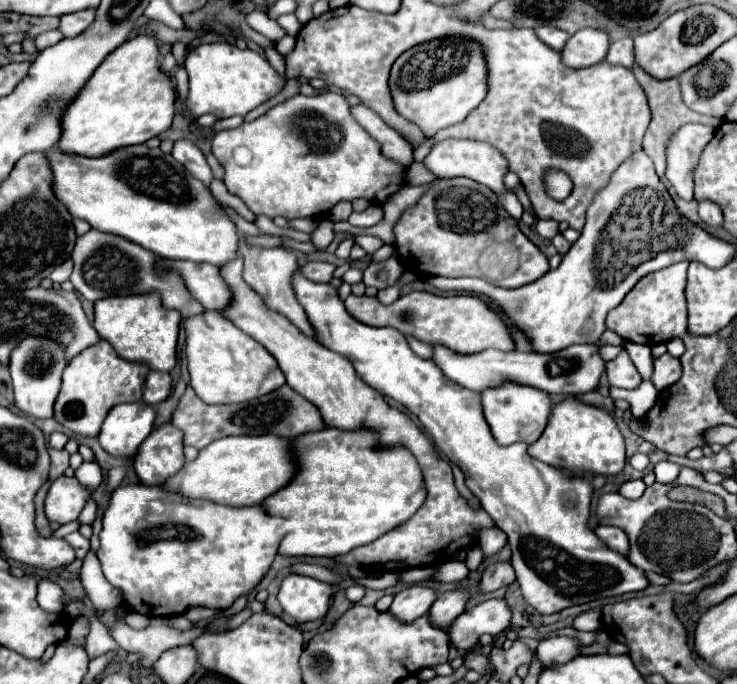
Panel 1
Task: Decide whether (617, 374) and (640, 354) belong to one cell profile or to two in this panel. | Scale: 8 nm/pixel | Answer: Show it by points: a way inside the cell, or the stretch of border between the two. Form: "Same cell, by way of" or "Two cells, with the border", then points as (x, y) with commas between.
Two cells, with the border (624, 348), (628, 351), (630, 359), (634, 362), (643, 380)

